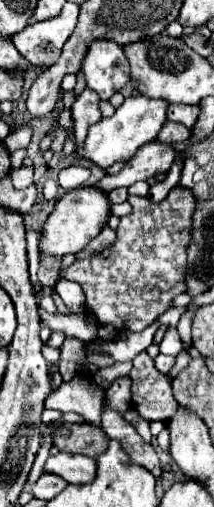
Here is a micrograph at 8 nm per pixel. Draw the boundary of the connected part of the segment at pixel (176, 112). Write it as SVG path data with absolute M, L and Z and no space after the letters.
M170 104L168 106L168 120L170 122L180 122L186 128L192 128L198 120L198 106L186 106L186 104Z

